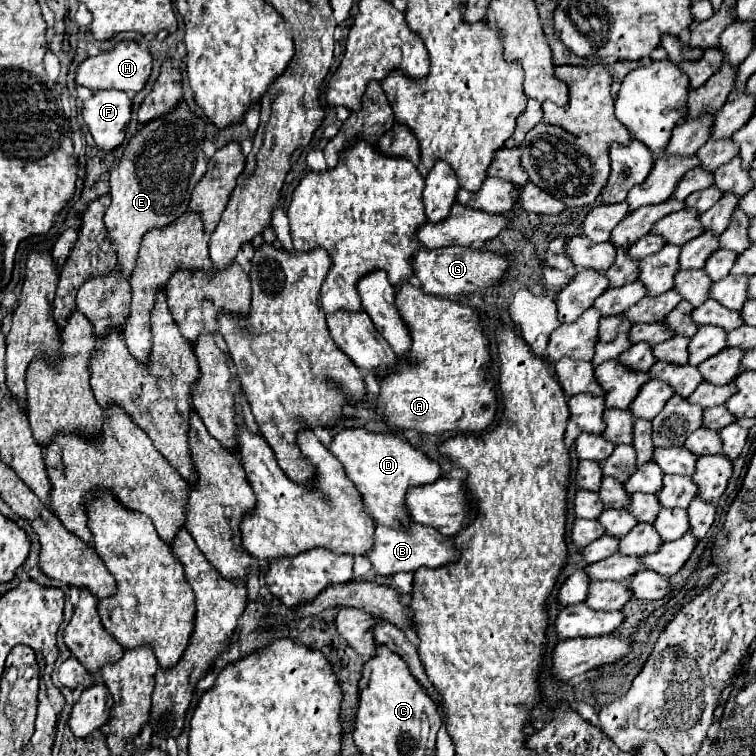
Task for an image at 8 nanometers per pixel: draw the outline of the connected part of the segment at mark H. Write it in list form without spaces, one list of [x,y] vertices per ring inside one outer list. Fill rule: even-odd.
[[[121,42],[109,52],[101,52],[99,56],[87,58],[77,70],[77,84],[85,86],[93,92],[99,90],[121,90],[121,92],[141,92],[145,82],[149,80],[153,70],[153,58],[147,50],[143,50],[137,42]]]

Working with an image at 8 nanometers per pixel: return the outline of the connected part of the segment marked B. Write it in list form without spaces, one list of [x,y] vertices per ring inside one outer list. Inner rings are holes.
[[[411,522],[409,530],[403,526],[397,530],[387,526],[377,526],[375,544],[373,550],[367,554],[367,558],[373,562],[375,572],[383,576],[393,576],[397,572],[415,572],[421,566],[439,568],[439,564],[453,564],[455,560],[459,560],[459,550],[455,550],[453,538],[439,534],[435,528]]]

